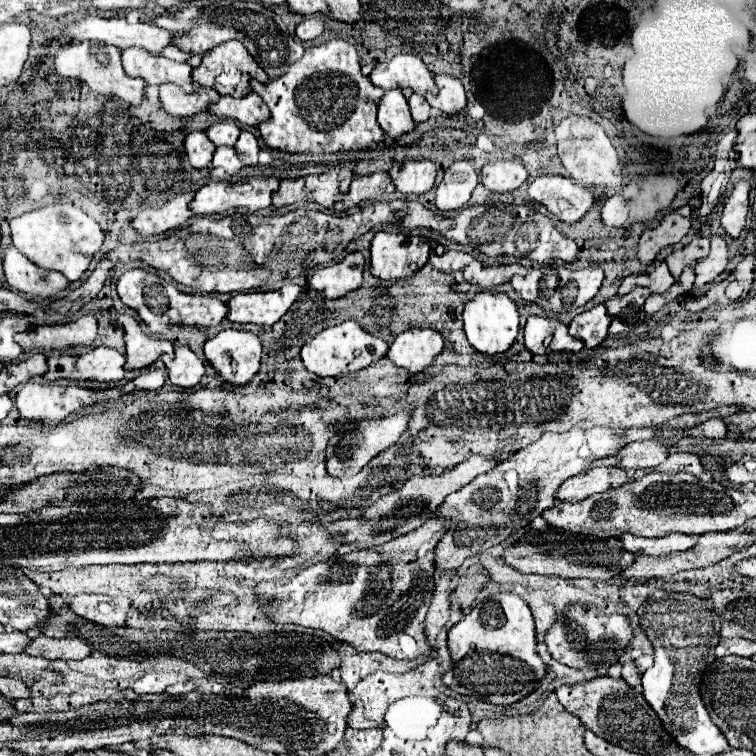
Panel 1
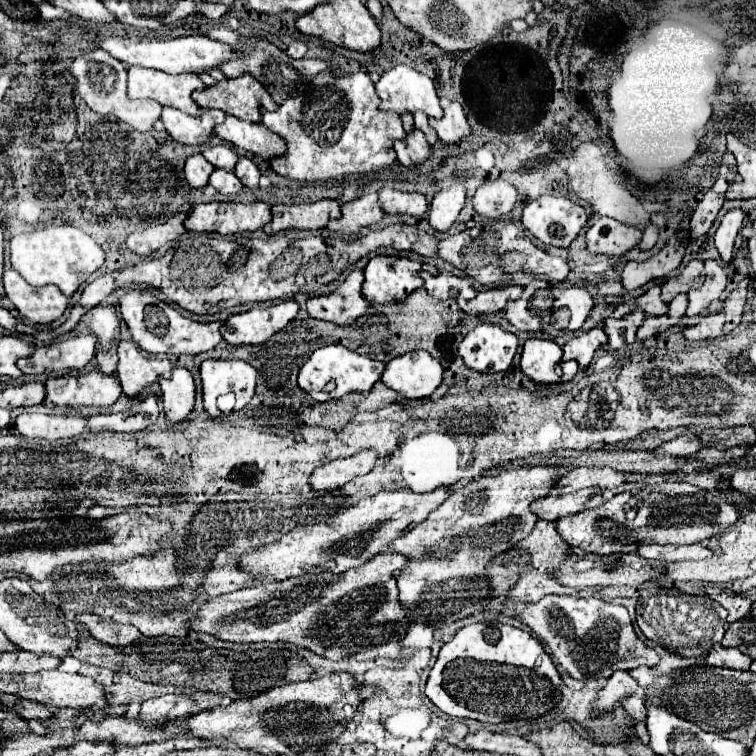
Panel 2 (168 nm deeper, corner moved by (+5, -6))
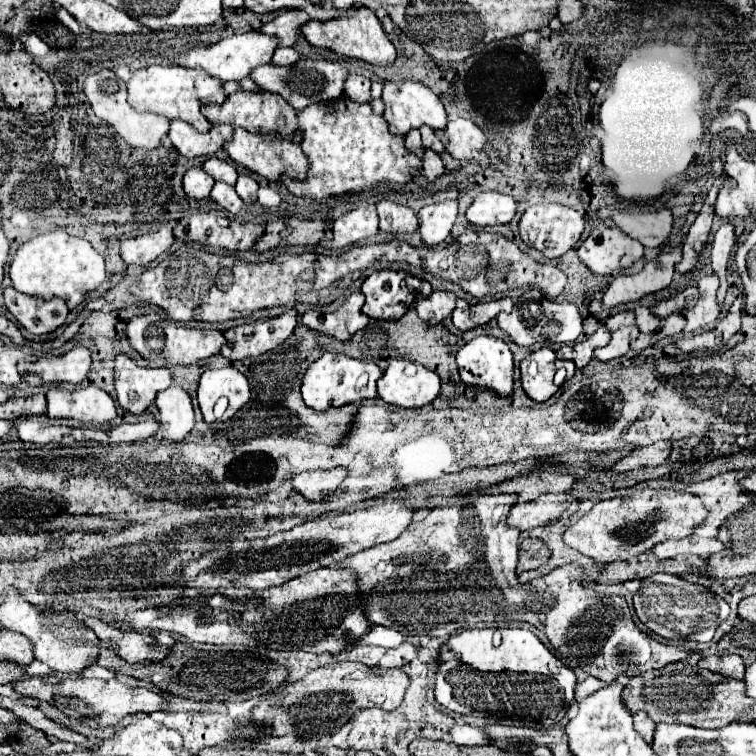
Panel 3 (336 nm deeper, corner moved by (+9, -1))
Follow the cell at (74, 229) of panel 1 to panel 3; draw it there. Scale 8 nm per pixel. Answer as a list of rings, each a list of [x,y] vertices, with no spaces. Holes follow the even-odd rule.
[[[65,231],[39,235],[19,247],[9,269],[11,285],[25,295],[53,299],[61,297],[69,309],[77,309],[85,297],[105,281],[105,261],[89,241],[71,237]]]

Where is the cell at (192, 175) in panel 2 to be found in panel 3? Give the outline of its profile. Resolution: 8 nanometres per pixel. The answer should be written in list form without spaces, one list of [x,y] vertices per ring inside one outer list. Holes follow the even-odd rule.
[[[193,167],[185,173],[183,177],[183,189],[185,189],[185,195],[189,199],[209,199],[209,193],[213,189],[213,179],[209,179],[209,175],[201,169],[201,167]]]

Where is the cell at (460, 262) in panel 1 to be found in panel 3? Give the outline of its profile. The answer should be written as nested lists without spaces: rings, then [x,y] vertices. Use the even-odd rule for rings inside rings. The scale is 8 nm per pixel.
[[[433,291],[433,295],[427,299],[419,295],[415,303],[415,311],[419,319],[429,325],[441,323],[445,317],[453,313],[453,309],[455,309],[455,295],[445,291]]]

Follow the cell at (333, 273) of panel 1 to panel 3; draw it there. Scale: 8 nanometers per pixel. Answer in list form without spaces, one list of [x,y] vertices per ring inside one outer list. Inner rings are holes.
[[[353,291],[351,297],[335,311],[335,313],[323,313],[321,309],[309,309],[303,317],[301,323],[307,329],[319,331],[327,337],[333,337],[337,341],[349,341],[357,331],[365,329],[369,319],[361,313],[363,307],[363,293]]]

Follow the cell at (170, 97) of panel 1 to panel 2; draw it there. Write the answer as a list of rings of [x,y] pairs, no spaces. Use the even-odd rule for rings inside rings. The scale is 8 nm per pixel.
[[[163,106],[161,120],[169,136],[181,144],[203,144],[213,134],[213,126],[221,124],[225,114],[215,108],[201,108],[199,116],[189,116],[177,108]]]

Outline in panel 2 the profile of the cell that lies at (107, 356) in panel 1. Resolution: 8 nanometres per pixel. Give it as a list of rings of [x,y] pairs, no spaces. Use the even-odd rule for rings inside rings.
[[[99,370],[49,376],[45,382],[45,402],[57,406],[109,406],[119,394],[117,378]]]

